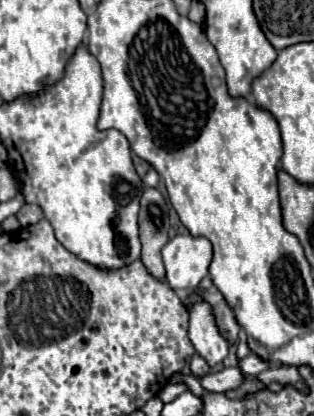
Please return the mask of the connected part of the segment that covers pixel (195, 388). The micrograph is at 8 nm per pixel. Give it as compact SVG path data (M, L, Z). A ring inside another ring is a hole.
M182 373L174 375L172 383L178 383L178 381L186 383L186 385L188 385L188 389L190 389L192 393L196 393L196 395L202 395L202 393L206 393L206 389L200 385L200 381L198 381L198 379L194 379L194 377L190 377L190 375L182 375Z

